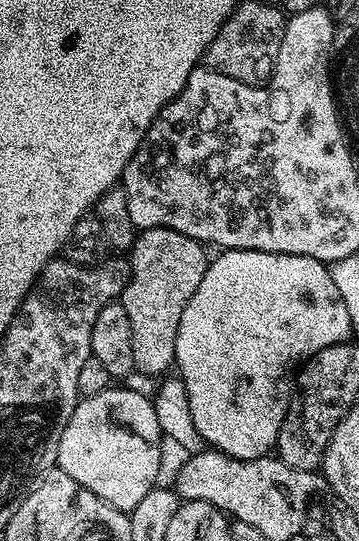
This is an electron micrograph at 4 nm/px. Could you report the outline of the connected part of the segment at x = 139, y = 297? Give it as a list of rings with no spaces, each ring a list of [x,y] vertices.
[[[159,226],[137,233],[136,243],[130,251],[132,275],[123,292],[122,301],[126,308],[126,316],[130,316],[130,344],[134,344],[134,364],[139,373],[160,376],[173,369],[176,361],[178,324],[182,320],[182,312],[190,296],[198,292],[198,284],[202,284],[202,276],[206,276],[208,271],[210,254],[204,250],[207,249],[201,243],[182,232],[174,232],[170,228]]]

